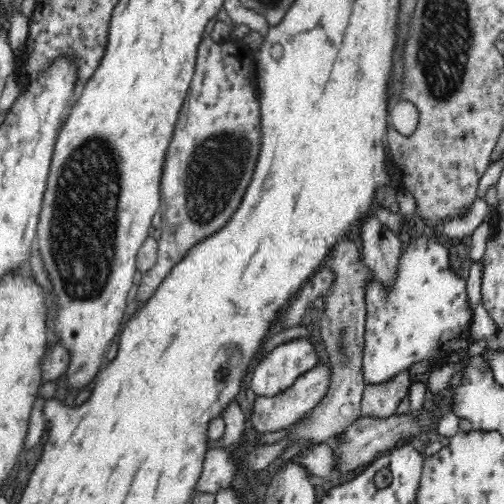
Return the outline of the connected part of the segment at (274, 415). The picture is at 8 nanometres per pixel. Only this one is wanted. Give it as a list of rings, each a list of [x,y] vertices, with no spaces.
[[[325,363],[324,365],[316,364],[316,368],[312,368],[306,374],[296,378],[290,388],[286,388],[286,390],[279,392],[276,396],[256,395],[247,423],[250,424],[250,428],[254,429],[257,436],[286,430],[299,419],[303,419],[306,414],[309,414],[310,410],[322,400],[328,387],[329,370],[327,366]]]

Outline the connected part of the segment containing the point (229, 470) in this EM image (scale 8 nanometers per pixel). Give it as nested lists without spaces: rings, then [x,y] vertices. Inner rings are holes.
[[[208,449],[202,463],[202,470],[197,480],[194,494],[198,492],[216,493],[230,486],[236,474],[236,462],[232,453],[225,449]]]

